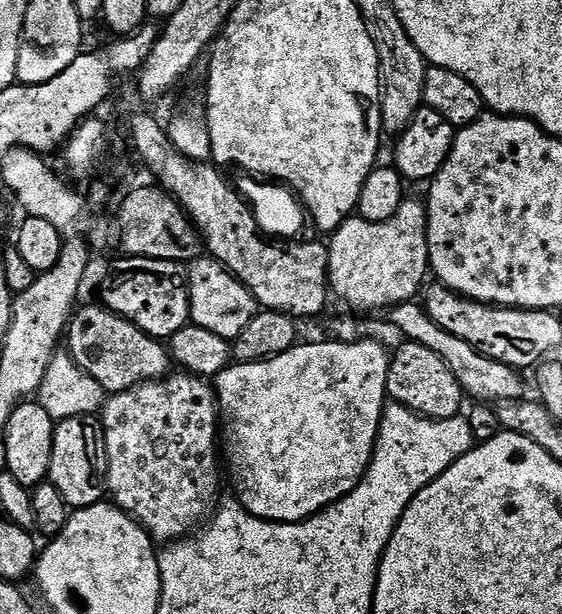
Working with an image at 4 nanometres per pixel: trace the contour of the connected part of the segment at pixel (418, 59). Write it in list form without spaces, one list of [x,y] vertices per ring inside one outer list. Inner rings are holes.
[[[387,16],[383,26],[372,25],[370,32],[379,61],[379,121],[386,133],[388,130],[395,136],[407,126],[420,106],[424,105],[423,85],[429,66],[409,40],[403,25],[393,16]]]

